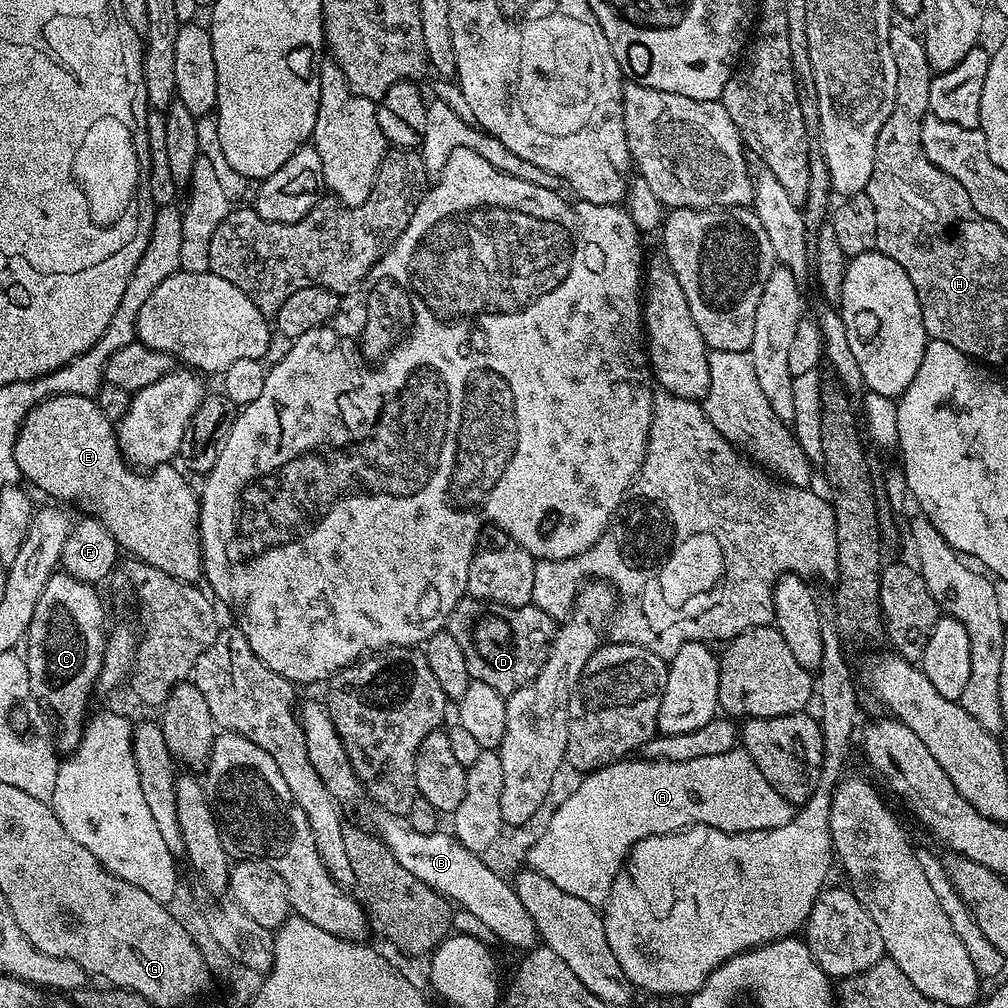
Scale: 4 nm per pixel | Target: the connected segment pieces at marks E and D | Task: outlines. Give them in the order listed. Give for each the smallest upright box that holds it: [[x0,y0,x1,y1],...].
[[15,394,204,584],[446,598,557,697]]

